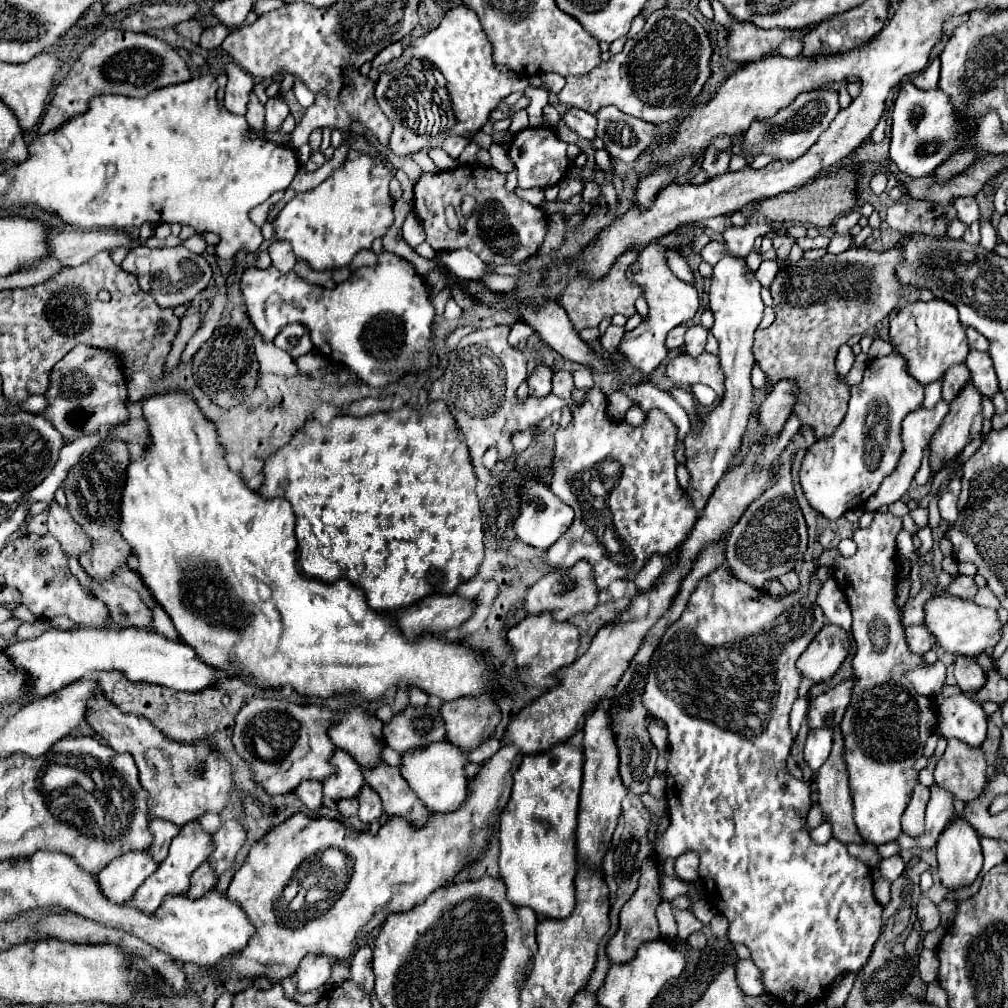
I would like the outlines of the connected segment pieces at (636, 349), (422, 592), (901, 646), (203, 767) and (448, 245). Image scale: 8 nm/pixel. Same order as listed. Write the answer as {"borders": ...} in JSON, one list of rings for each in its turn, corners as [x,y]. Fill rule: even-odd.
{"borders":[[[[650,242],[638,254],[638,272],[628,270],[626,278],[628,278],[630,284],[636,284],[636,286],[642,288],[642,298],[646,300],[646,304],[650,308],[650,314],[648,314],[646,322],[642,322],[632,332],[624,334],[624,338],[622,338],[620,346],[618,346],[618,352],[636,370],[640,370],[642,374],[650,374],[668,354],[668,350],[664,346],[666,335],[674,326],[694,318],[694,314],[696,314],[696,310],[700,306],[700,298],[698,298],[698,292],[696,292],[694,286],[690,286],[690,284],[682,282],[680,278],[676,278],[672,274],[672,270],[668,268],[668,264],[662,264],[662,244],[658,244],[658,242]],[[644,262],[648,262],[648,264],[644,266]]],[[[430,402],[426,408],[415,408],[405,405],[400,410],[392,412],[376,412],[362,418],[356,416],[336,416],[326,426],[320,422],[308,422],[304,428],[300,428],[294,438],[282,446],[276,454],[272,454],[266,460],[264,466],[264,484],[258,490],[266,498],[286,498],[296,516],[296,540],[298,542],[297,568],[300,574],[308,578],[316,578],[322,582],[336,582],[346,578],[354,586],[360,586],[364,590],[366,602],[372,610],[396,610],[410,606],[424,596],[430,594],[454,594],[456,588],[464,582],[468,582],[476,572],[484,558],[484,526],[482,526],[482,510],[480,500],[476,494],[476,474],[468,456],[466,442],[460,438],[460,430],[454,424],[454,418],[450,416],[450,410],[444,402]]],[[[890,512],[874,514],[874,522],[868,528],[858,528],[854,534],[854,542],[858,544],[858,550],[852,558],[840,558],[832,568],[836,570],[834,576],[840,582],[840,586],[846,592],[846,598],[852,608],[854,624],[852,624],[852,636],[858,644],[856,656],[852,660],[852,698],[846,708],[844,720],[840,724],[842,736],[844,736],[844,762],[848,768],[850,778],[850,792],[854,800],[854,820],[856,826],[864,838],[864,842],[870,844],[886,844],[900,836],[902,826],[900,818],[906,810],[906,802],[910,800],[910,792],[914,790],[914,784],[918,782],[918,776],[914,774],[912,766],[922,756],[922,750],[926,746],[928,736],[934,734],[938,714],[936,706],[930,698],[920,696],[914,686],[908,682],[908,678],[902,674],[902,668],[922,666],[922,658],[908,650],[904,628],[900,624],[900,610],[894,606],[896,598],[896,534],[902,530],[902,518],[892,516]]],[[[102,690],[98,696],[88,700],[86,706],[86,722],[116,750],[116,752],[130,752],[136,760],[138,766],[138,776],[142,788],[148,792],[148,804],[150,804],[150,814],[154,818],[162,818],[168,822],[174,822],[178,826],[184,826],[192,820],[198,820],[206,812],[222,812],[222,808],[230,800],[230,790],[232,790],[232,768],[224,760],[224,756],[216,750],[212,750],[206,742],[198,744],[178,744],[172,740],[166,740],[164,734],[150,724],[146,718],[138,718],[136,714],[124,714],[120,712],[104,694]]],[[[460,164],[454,170],[430,174],[424,172],[414,186],[414,210],[426,230],[426,242],[438,252],[468,248],[478,254],[484,262],[496,264],[520,264],[528,260],[544,242],[548,230],[548,216],[544,210],[518,198],[514,192],[504,188],[506,176],[490,166],[482,164]],[[472,194],[478,200],[478,208],[472,218],[464,218],[460,212],[462,198]],[[452,204],[456,208],[462,232],[454,232],[444,218],[444,206]]]]}

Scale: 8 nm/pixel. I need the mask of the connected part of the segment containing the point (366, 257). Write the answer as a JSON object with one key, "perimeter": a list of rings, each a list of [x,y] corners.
{"perimeter":[[[362,250],[362,252],[352,260],[350,272],[356,272],[356,270],[360,270],[360,268],[364,268],[364,266],[376,266],[376,262],[378,262],[378,258],[376,258],[376,254],[374,254],[372,250]]]}

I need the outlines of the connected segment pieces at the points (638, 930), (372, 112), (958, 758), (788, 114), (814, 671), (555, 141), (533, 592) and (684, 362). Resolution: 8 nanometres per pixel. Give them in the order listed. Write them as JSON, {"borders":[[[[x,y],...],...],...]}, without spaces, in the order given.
{"borders":[[[[648,856],[642,862],[640,868],[640,880],[638,880],[638,890],[634,892],[634,896],[624,904],[622,912],[620,912],[620,928],[618,932],[612,936],[612,940],[606,946],[606,954],[612,962],[616,964],[626,964],[628,960],[634,958],[638,946],[642,942],[650,942],[656,940],[660,936],[658,932],[658,920],[656,920],[656,906],[662,902],[660,898],[660,872],[658,872],[658,864],[652,856]]],[[[350,68],[344,72],[344,82],[350,82],[350,86],[342,88],[338,100],[330,100],[330,98],[326,98],[322,94],[316,94],[316,102],[306,110],[300,124],[296,124],[296,128],[290,132],[290,140],[292,140],[294,146],[306,144],[310,132],[316,130],[316,128],[324,128],[324,126],[352,132],[350,130],[352,120],[360,120],[382,144],[386,144],[386,136],[390,136],[390,132],[392,132],[392,122],[386,118],[386,114],[380,110],[380,106],[378,106],[378,102],[374,98],[374,86],[376,84],[370,78],[362,76],[358,70],[350,70]]],[[[948,738],[948,748],[934,768],[934,784],[962,802],[970,802],[984,792],[984,774],[986,758],[982,750],[972,750],[962,740]]],[[[812,90],[800,94],[794,104],[778,112],[778,116],[766,120],[766,122],[754,122],[750,130],[742,138],[744,152],[758,156],[758,154],[772,154],[776,160],[796,160],[812,144],[818,142],[820,134],[830,126],[830,122],[836,118],[840,110],[838,104],[838,92],[836,90]]],[[[826,624],[822,632],[810,642],[806,652],[798,658],[796,666],[802,672],[802,676],[810,678],[814,684],[830,680],[844,658],[850,652],[850,634],[842,632],[842,628]]],[[[540,126],[540,128],[526,128],[520,130],[512,144],[510,144],[510,156],[512,162],[516,166],[516,174],[518,174],[518,186],[520,188],[548,188],[554,186],[562,180],[564,170],[568,168],[569,159],[567,156],[568,144],[562,142],[554,130]]],[[[578,562],[570,570],[552,570],[550,574],[542,576],[526,594],[524,600],[524,610],[526,614],[542,614],[550,612],[554,620],[566,622],[568,618],[576,616],[578,612],[590,612],[598,606],[598,588],[594,588],[594,578],[592,578],[592,568],[586,562]]],[[[702,352],[696,358],[690,358],[686,354],[676,356],[668,364],[668,378],[680,386],[692,386],[698,382],[706,384],[718,396],[722,396],[724,392],[724,374],[720,368],[720,360],[718,356],[708,352]]]]}

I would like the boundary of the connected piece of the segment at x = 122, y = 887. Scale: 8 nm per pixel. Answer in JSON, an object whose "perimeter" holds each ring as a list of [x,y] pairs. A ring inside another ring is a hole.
{"perimeter":[[[128,852],[110,862],[96,880],[104,896],[114,904],[124,904],[156,868],[158,864],[150,860],[148,852]]]}

